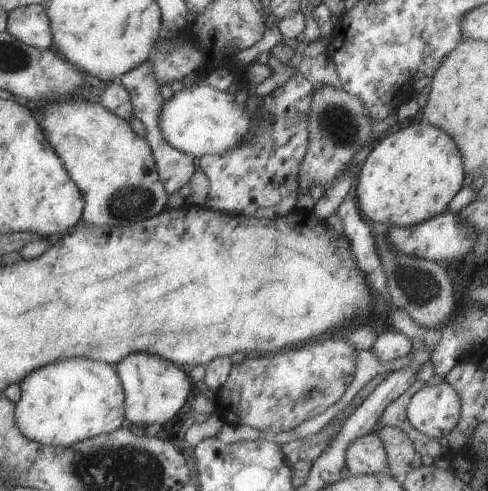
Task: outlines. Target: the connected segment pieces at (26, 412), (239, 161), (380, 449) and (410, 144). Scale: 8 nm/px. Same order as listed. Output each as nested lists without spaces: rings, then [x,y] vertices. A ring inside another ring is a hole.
[[[68,358],[30,372],[22,384],[22,396],[15,403],[16,425],[32,441],[66,447],[82,440],[111,434],[127,424],[125,393],[115,370],[106,362]]]
[[[299,71],[296,74],[292,74],[292,78],[286,82],[286,84],[282,84],[282,86],[278,86],[278,89],[274,90],[268,97],[265,99],[261,99],[261,106],[258,107],[257,114],[258,120],[254,120],[252,124],[254,124],[254,136],[250,138],[250,140],[246,140],[244,144],[239,144],[234,148],[234,150],[228,150],[226,154],[216,154],[216,156],[205,155],[200,158],[200,171],[206,174],[206,177],[209,179],[210,188],[208,193],[206,194],[206,198],[204,200],[204,207],[210,208],[210,210],[216,210],[217,212],[224,212],[224,214],[242,214],[242,216],[250,216],[253,218],[277,218],[280,216],[286,216],[286,214],[290,214],[292,210],[296,207],[296,202],[298,200],[299,193],[299,169],[301,161],[304,159],[306,152],[308,150],[308,136],[310,136],[310,132],[308,132],[308,124],[310,124],[310,116],[308,114],[312,110],[312,96],[314,96],[314,85],[308,78],[305,78]]]
[[[376,431],[350,442],[345,454],[351,475],[381,474],[388,468],[386,450]]]
[[[416,118],[378,142],[359,177],[356,196],[361,214],[374,223],[408,227],[447,212],[452,198],[463,188],[466,172],[450,134]]]

